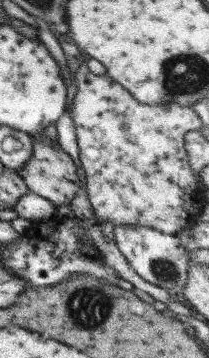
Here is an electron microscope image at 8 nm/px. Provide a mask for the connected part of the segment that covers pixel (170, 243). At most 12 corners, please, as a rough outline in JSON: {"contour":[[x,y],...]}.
{"contour":[[140,224],[113,234],[142,279],[182,295],[186,248]]}

